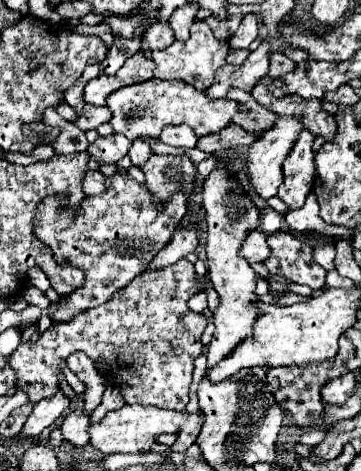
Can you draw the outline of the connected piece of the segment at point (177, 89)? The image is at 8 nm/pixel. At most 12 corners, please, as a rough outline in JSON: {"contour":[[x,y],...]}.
{"contour":[[181,82],[139,84],[109,94],[113,130],[129,140],[157,138],[169,124],[195,136],[223,130],[239,112]]}

